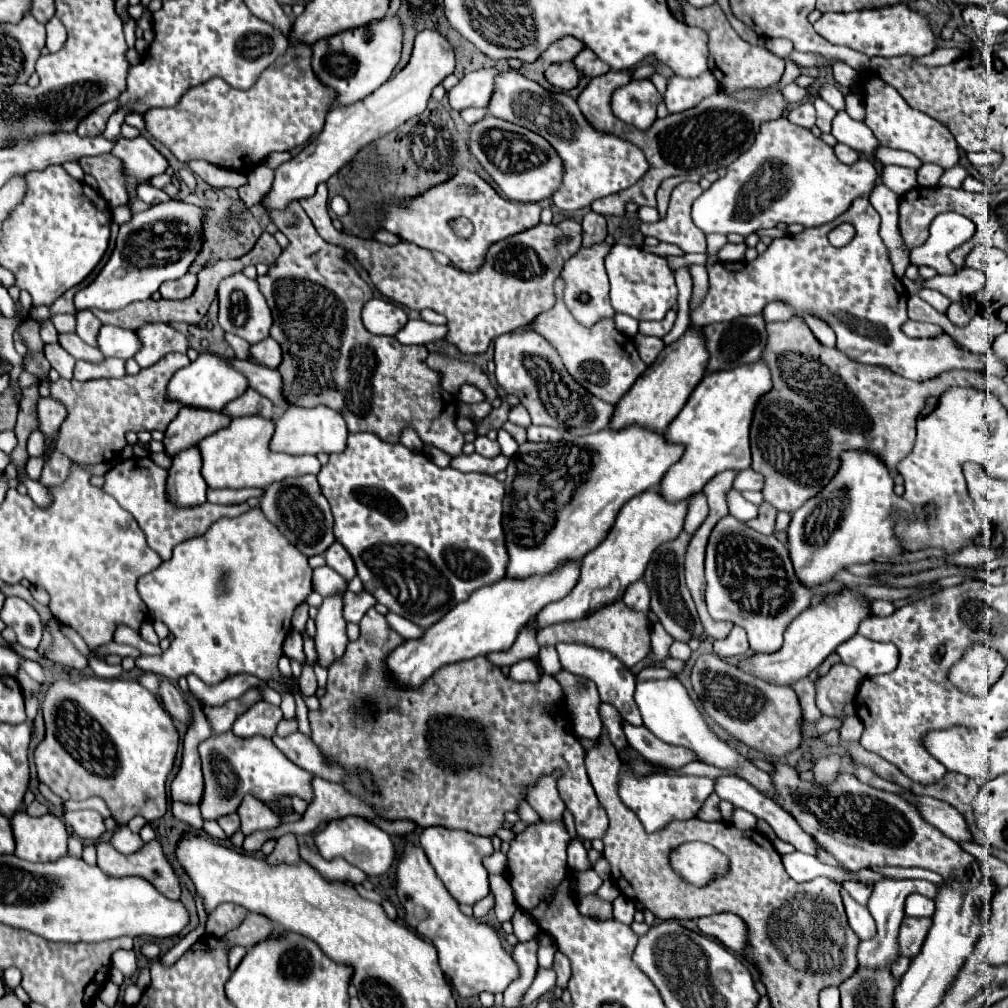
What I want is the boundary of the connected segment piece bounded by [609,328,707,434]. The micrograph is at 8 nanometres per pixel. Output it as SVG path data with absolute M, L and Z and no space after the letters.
M687 330L679 340L669 344L659 358L637 378L633 388L619 400L619 404L613 410L613 420L609 424L611 430L619 430L625 426L643 426L651 432L663 434L669 422L679 414L679 410L685 406L689 394L695 390L695 386L705 376L707 366L707 350L705 344L701 344L703 338L699 336L699 330Z

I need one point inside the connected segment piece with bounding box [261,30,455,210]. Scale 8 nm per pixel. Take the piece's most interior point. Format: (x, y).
(347, 130)

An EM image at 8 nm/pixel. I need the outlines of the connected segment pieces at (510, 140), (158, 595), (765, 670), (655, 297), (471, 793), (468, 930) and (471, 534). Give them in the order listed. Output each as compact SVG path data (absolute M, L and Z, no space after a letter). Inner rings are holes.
M485 116L477 124L473 124L469 148L509 200L539 202L543 198L551 198L555 188L561 186L565 166L561 164L557 150L549 146L543 136L529 132L523 126L511 124L495 116Z
M259 508L237 518L221 518L205 536L179 544L171 560L139 578L137 592L147 604L149 616L161 620L173 634L169 650L161 656L139 656L135 660L143 672L153 672L173 682L181 676L197 674L205 684L217 684L235 674L251 674L263 682L275 678L291 693L294 691L293 677L279 672L277 660L283 656L282 645L289 629L285 628L285 618L291 618L294 610L313 592L311 568L307 556L285 540L285 536L265 520Z
M843 590L837 596L829 596L823 604L803 610L789 624L785 632L785 642L775 654L751 654L747 658L741 658L737 668L761 680L767 680L775 686L793 684L793 680L809 676L809 672L813 672L819 664L823 664L827 656L837 650L839 644L847 642L857 632L857 626L865 616L869 616L869 610L867 604L861 604L861 594Z
M613 244L609 256L605 256L605 268L611 282L611 306L619 314L627 314L635 320L661 320L669 308L677 302L677 286L667 262L637 246Z
M373 608L363 616L359 626L361 636L355 642L349 642L345 656L329 668L327 694L319 698L321 708L317 712L309 712L313 730L311 738L321 748L321 754L329 764L345 768L347 776L341 786L349 794L369 804L385 822L411 820L419 828L461 828L491 838L503 828L505 812L517 810L519 802L527 798L527 790L533 788L539 778L561 770L557 790L575 818L577 836L581 840L603 838L609 820L589 782L585 770L585 750L573 736L569 720L565 720L565 690L557 684L557 680L553 680L553 676L543 674L543 680L537 684L521 684L505 676L501 668L493 666L485 656L477 656L441 666L417 690L397 688L389 682L383 660L403 642L403 638L393 632L385 616L377 614ZM357 704L373 704L377 718L363 722L353 714L353 706ZM363 772L371 774L375 792L369 792L363 786Z
M409 842L405 846L403 860L397 866L397 896L405 906L405 922L437 948L439 966L459 996L471 998L485 990L497 994L517 978L517 964L511 954L503 950L497 932L489 924L467 918L459 910L455 898L435 876L425 852Z
M357 432L357 434L349 434L347 448L343 452L329 456L329 462L327 462L327 466L321 468L321 472L317 474L317 480L319 480L323 496L329 500L329 506L331 506L331 512L335 518L335 524L333 524L335 538L351 554L355 568L357 568L357 576L361 578L365 590L369 594L373 594L379 604L385 604L389 608L389 612L395 612L421 628L429 628L431 624L441 620L455 604L467 600L475 590L495 584L497 580L501 580L505 576L507 550L505 550L505 536L503 536L503 528L501 528L501 512L503 512L501 500L505 496L505 488L495 476L477 474L477 472L461 472L451 466L439 468L431 460L427 460L425 454L411 452L403 444L389 444L389 442L383 442L381 438L373 436L371 432Z

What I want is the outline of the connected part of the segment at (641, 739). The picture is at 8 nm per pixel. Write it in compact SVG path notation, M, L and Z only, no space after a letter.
M623 720L623 732L627 736L629 746L633 746L641 756L645 756L649 762L665 766L669 770L679 770L681 766L697 760L693 752L681 746L671 746L665 744L663 740L657 740L645 726L633 726L627 720Z

